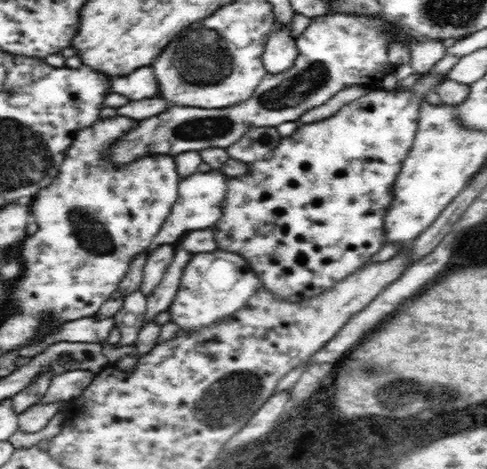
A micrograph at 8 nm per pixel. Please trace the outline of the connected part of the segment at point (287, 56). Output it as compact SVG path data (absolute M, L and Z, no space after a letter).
M276 28L269 32L261 59L268 74L278 75L290 70L299 56L298 44L290 37L290 30Z

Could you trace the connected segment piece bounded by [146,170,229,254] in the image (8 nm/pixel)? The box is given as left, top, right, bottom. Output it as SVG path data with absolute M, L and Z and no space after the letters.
M211 170L208 173L197 173L192 176L182 177L179 182L179 195L171 208L170 214L163 222L163 226L157 232L155 240L152 240L146 253L162 245L177 245L177 243L189 231L198 231L211 228L222 216L223 200L226 194L228 176L220 173L220 170Z

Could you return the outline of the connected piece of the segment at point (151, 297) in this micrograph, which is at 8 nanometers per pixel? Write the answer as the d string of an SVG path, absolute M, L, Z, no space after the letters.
M176 247L175 255L170 266L166 269L162 280L158 286L146 297L147 305L144 315L145 324L154 320L154 317L174 302L176 293L179 291L179 284L184 267L191 261L194 256L191 252Z

